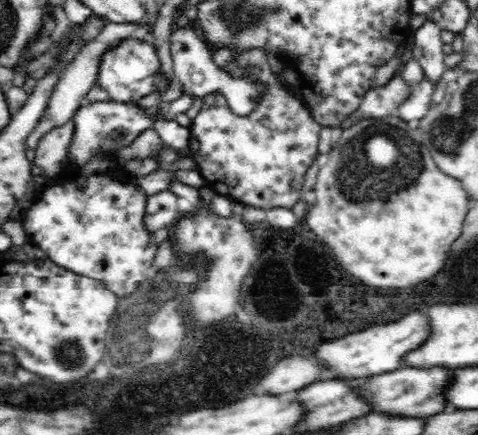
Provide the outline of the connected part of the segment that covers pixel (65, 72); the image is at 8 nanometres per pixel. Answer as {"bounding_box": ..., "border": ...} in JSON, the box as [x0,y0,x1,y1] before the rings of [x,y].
{"bounding_box":[25,22,154,151],"border":[[[107,22],[100,30],[100,33],[91,40],[88,40],[76,53],[74,61],[64,65],[60,69],[61,79],[58,80],[57,87],[50,93],[49,99],[46,100],[46,109],[43,118],[38,121],[35,129],[29,133],[29,137],[25,141],[25,147],[34,151],[40,145],[40,139],[44,137],[52,129],[64,126],[70,119],[76,115],[76,111],[81,107],[91,89],[96,83],[96,76],[98,76],[98,65],[100,65],[100,57],[106,53],[108,48],[113,48],[118,42],[122,42],[124,38],[140,38],[146,41],[151,37],[154,31],[154,22],[142,22],[139,27],[133,23],[112,23]]]}

